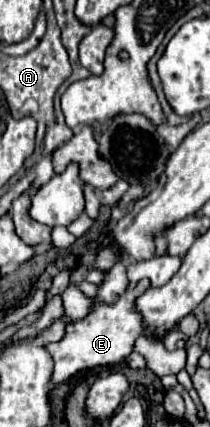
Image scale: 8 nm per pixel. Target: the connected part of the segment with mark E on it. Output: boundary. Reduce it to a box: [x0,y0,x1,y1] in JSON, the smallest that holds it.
[49,279,151,383]

